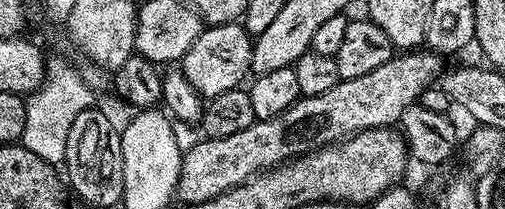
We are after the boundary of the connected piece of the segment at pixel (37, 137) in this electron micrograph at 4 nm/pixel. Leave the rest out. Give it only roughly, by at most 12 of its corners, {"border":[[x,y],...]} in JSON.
{"border":[[48,56],[26,98],[21,143],[59,167],[69,127],[96,90],[63,57]]}

